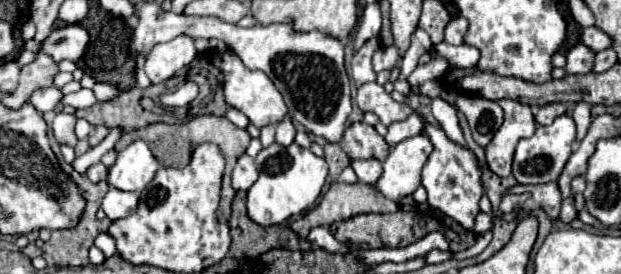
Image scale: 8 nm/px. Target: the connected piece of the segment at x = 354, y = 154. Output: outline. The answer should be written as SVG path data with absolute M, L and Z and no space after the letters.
M352 123L342 137L342 149L348 153L350 159L370 159L376 157L380 161L386 159L390 147L386 145L384 137L376 133L374 127L366 123Z

